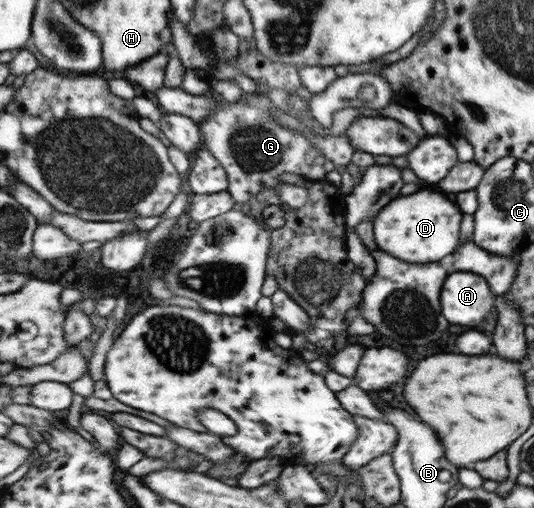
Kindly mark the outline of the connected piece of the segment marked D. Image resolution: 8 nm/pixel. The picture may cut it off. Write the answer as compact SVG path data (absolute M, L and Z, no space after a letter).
M420 190L416 194L396 198L386 208L382 208L378 218L374 220L374 236L376 244L384 252L390 252L390 256L420 264L438 262L456 250L460 242L460 220L460 208L454 206L448 198L438 192Z

